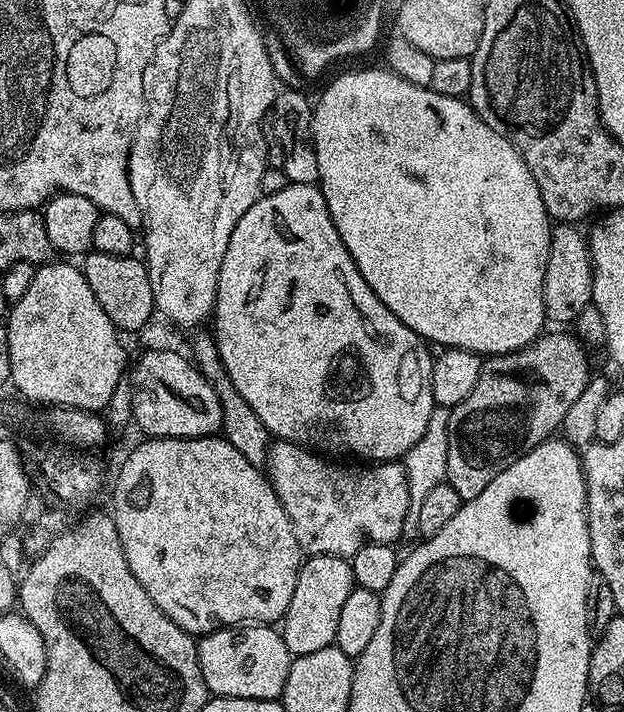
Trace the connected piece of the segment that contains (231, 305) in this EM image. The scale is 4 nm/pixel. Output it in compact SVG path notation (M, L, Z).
M264 198L257 203L253 211L242 214L238 226L234 226L234 234L230 234L230 246L226 246L226 258L222 258L222 266L218 270L214 335L218 354L222 358L222 366L230 382L234 382L234 390L238 390L242 398L246 398L250 410L254 410L254 414L262 418L266 430L276 440L288 440L291 444L298 444L301 448L315 450L320 454L349 452L352 456L361 456L364 459L361 461L364 462L399 461L426 433L431 412L437 406L432 389L433 349L417 332L410 330L410 326L403 324L380 301L378 294L374 294L374 290L370 290L358 266L350 258L327 208L323 206L311 208L308 204L296 204L293 208L287 208L284 204L276 203L280 202Z

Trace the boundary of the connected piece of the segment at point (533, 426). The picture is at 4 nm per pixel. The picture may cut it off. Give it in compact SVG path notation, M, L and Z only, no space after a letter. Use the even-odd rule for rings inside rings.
M552 330L547 334L541 334L525 348L519 348L517 352L507 352L501 356L489 356L480 365L480 373L478 374L478 382L474 386L474 390L470 390L470 394L462 402L458 402L451 408L449 414L449 454L446 458L447 484L454 486L454 490L458 490L458 498L461 502L465 500L473 500L478 498L478 494L482 494L482 490L486 490L486 486L490 486L490 482L494 482L494 478L498 478L498 474L502 474L502 470L506 470L506 466L510 466L518 458L522 458L530 450L534 450L534 446L541 444L543 440L555 437L558 429L561 427L563 419L569 413L570 406L581 397L590 379L588 372L588 356L584 353L584 348L572 336L567 336L567 331Z

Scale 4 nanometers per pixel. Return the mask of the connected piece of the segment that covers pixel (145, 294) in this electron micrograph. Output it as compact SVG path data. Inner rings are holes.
M92 250L82 260L84 277L90 282L90 290L94 290L94 298L98 298L98 306L106 310L106 318L110 318L113 326L124 334L146 327L148 319L156 312L147 263L139 255L132 255Z

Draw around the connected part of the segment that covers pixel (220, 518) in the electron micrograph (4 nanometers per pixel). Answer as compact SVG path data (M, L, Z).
M195 436L194 438L148 438L143 441L124 460L120 473L116 476L116 485L112 488L112 508L110 515L114 526L118 530L118 538L122 542L122 550L134 578L142 582L142 590L154 598L154 602L166 613L170 619L182 630L191 632L193 637L199 638L209 632L217 632L220 628L229 626L264 626L269 622L276 622L284 615L290 606L290 598L294 598L294 586L300 573L302 553L300 544L292 529L290 518L272 489L272 481L257 465L246 462L230 442L215 436Z

